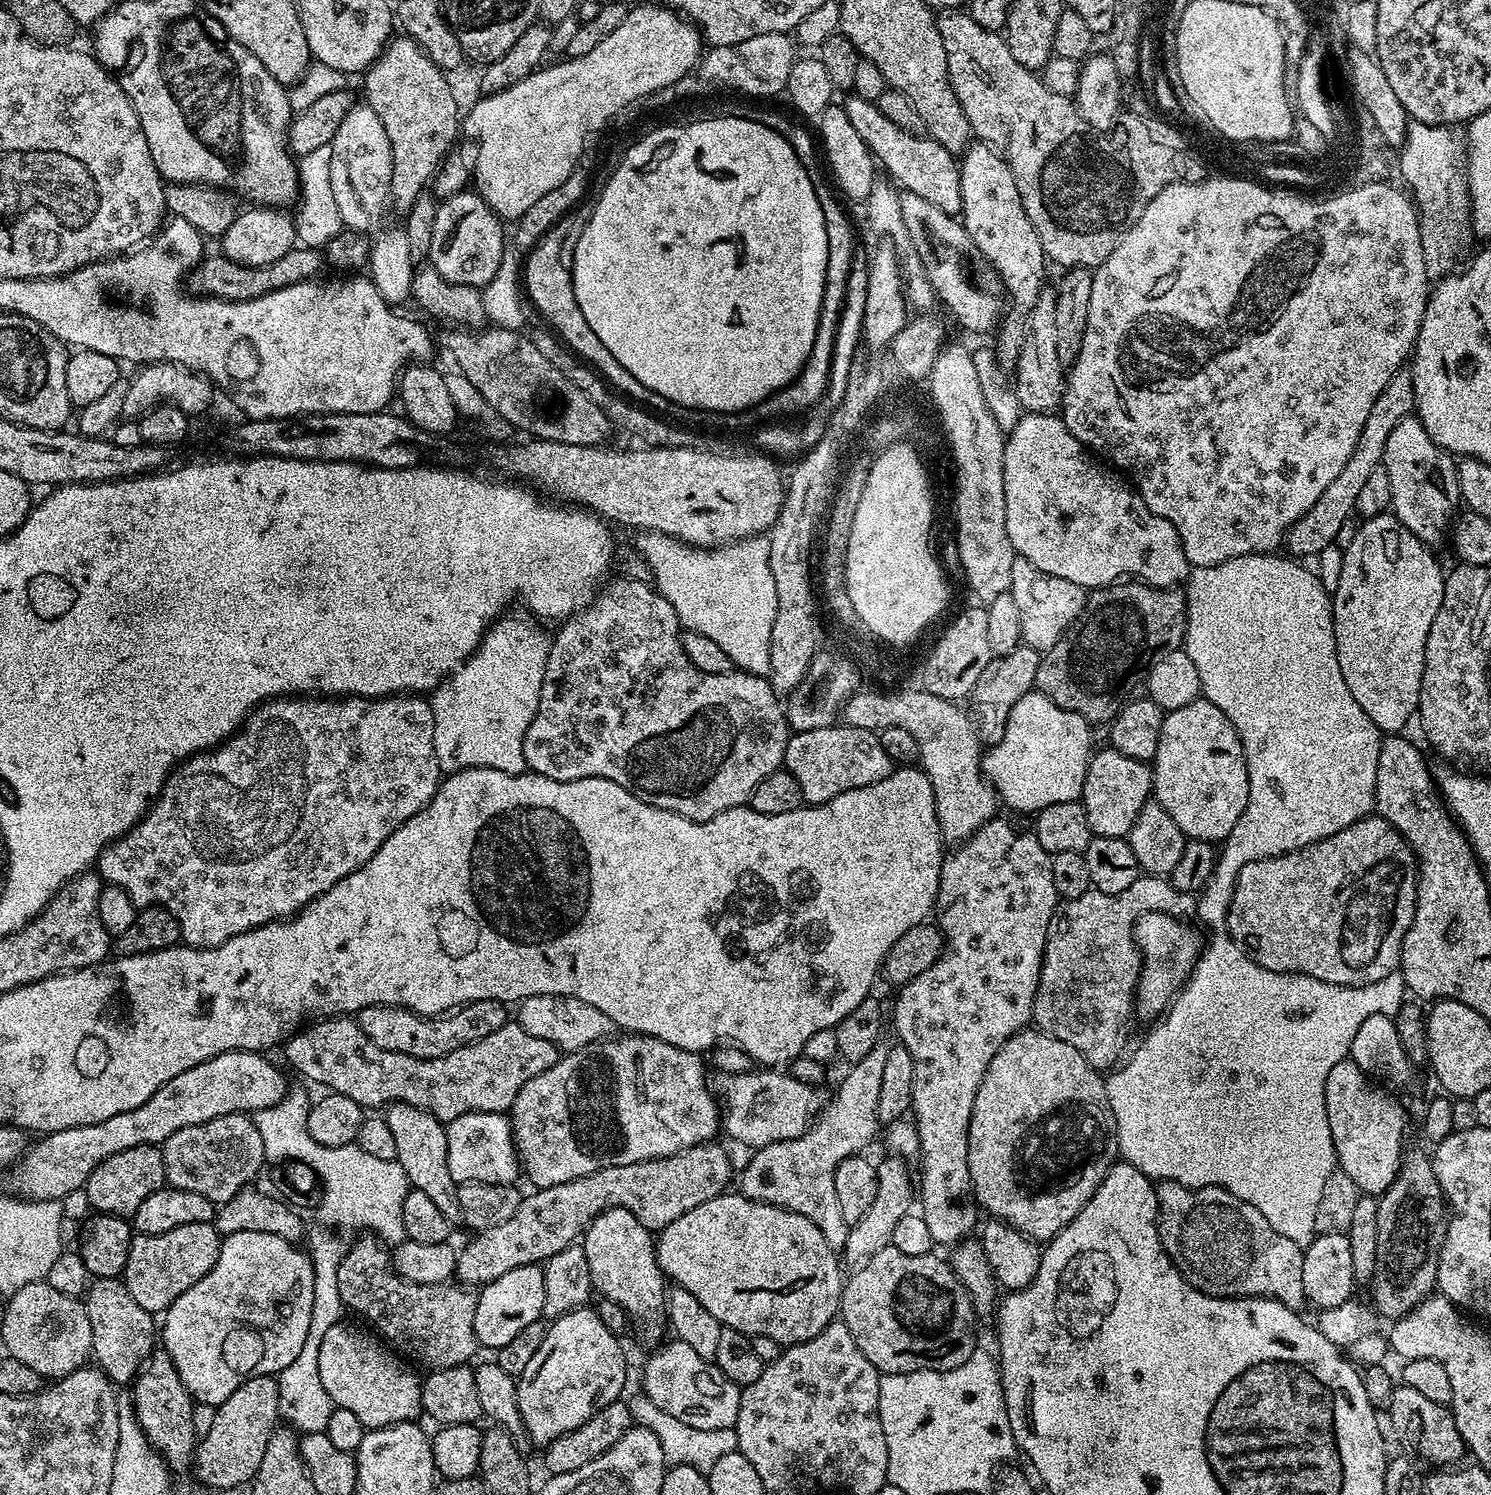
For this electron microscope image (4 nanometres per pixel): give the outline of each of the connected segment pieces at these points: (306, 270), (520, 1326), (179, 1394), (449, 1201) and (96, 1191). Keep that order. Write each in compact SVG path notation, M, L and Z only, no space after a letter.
M303 246L292 248L286 254L282 254L282 258L278 258L278 262L264 266L246 266L234 262L222 254L215 255L205 255L200 263L188 273L186 284L193 293L204 298L218 300L253 300L259 296L265 296L267 292L301 284L303 280L313 279L317 275L316 271L320 268L320 260L322 264L322 256L317 249Z
M527 1264L494 1278L494 1282L479 1289L474 1310L474 1334L481 1349L495 1350L511 1342L514 1334L526 1330L526 1326L537 1323L544 1316L544 1270L539 1264Z
M163 1350L153 1351L145 1359L143 1367L136 1373L130 1384L130 1401L135 1408L137 1422L148 1436L153 1448L162 1454L167 1466L173 1473L180 1472L190 1464L190 1457L195 1453L198 1443L198 1428L192 1425L194 1401L184 1389L178 1370L172 1365L171 1358Z
M402 1103L387 1105L383 1117L394 1133L394 1143L398 1145L395 1159L402 1170L406 1170L409 1185L427 1194L449 1222L459 1221L458 1185L454 1178L450 1178L448 1169L448 1129L445 1121L439 1120L432 1112Z
M143 1144L110 1154L110 1158L106 1158L90 1174L86 1187L90 1206L97 1213L130 1218L134 1210L142 1206L144 1199L150 1198L154 1190L165 1187L165 1184L163 1151L155 1144Z

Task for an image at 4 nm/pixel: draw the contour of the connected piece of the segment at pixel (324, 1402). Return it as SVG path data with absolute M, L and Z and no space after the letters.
M324 1240L320 1248L311 1249L314 1278L314 1310L310 1310L310 1334L306 1334L306 1342L302 1346L298 1358L294 1362L283 1365L279 1369L276 1385L278 1386L278 1406L285 1425L291 1426L297 1433L324 1432L326 1422L330 1422L330 1414L334 1407L330 1394L326 1394L322 1386L322 1378L318 1378L318 1346L322 1346L322 1338L330 1326L341 1323L346 1309L338 1294L338 1268L342 1247L336 1240Z

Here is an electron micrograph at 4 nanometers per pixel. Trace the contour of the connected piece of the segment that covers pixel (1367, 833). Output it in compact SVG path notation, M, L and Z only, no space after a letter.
M1369 814L1363 816L1358 822L1338 830L1336 834L1330 834L1330 838L1322 838L1305 848L1299 848L1293 852L1281 852L1278 856L1267 856L1254 862L1246 862L1246 866L1242 866L1238 874L1232 897L1226 902L1226 931L1247 952L1249 958L1256 960L1258 966L1266 966L1266 970L1297 972L1306 974L1310 978L1318 978L1322 982L1361 988L1368 983L1378 982L1386 978L1386 974L1399 969L1402 942L1406 938L1406 930L1410 930L1414 922L1417 879L1418 861L1412 852L1412 847L1402 838L1400 831L1392 828L1390 822L1386 822L1383 816Z

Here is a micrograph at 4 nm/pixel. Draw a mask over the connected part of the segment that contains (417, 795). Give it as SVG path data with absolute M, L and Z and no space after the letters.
M397 694L394 696L381 696L379 698L369 698L366 696L349 696L347 698L269 698L264 703L259 704L251 715L245 719L239 731L229 736L223 744L213 747L211 750L197 752L196 755L190 756L187 760L177 764L168 773L168 780L164 783L164 788L161 790L159 796L152 801L152 807L148 809L148 813L127 834L120 837L119 840L113 840L111 844L105 844L104 849L100 852L100 857L96 860L94 868L101 881L115 884L117 888L120 888L128 895L130 902L135 904L137 909L153 906L168 909L180 923L180 940L187 944L188 947L213 948L230 938L234 938L238 934L260 928L263 924L271 924L273 920L283 920L297 915L301 908L305 908L312 900L317 900L323 892L330 890L330 886L337 884L343 876L348 876L354 870L362 867L380 849L382 842L386 842L386 838L390 838L390 834L394 834L394 830L398 830L410 818L414 818L414 814L418 814L431 802L436 789L440 787L441 783L442 773L440 771L440 763L434 750L434 714L432 713L431 703L423 695Z

